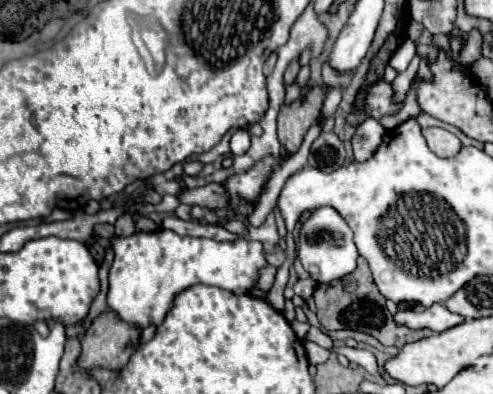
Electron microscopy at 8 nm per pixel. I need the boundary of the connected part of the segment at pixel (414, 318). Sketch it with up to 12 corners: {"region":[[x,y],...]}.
{"region":[[445,305],[421,313],[403,309],[395,315],[409,329],[447,331],[463,317]]}

